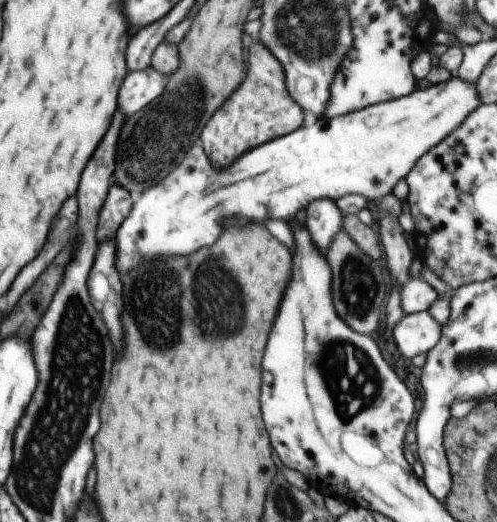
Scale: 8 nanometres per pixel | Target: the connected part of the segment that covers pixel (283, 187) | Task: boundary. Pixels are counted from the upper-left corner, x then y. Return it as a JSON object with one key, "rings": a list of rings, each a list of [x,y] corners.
{"rings":[[[452,76],[443,83],[417,88],[412,94],[340,116],[320,118],[312,126],[298,127],[290,134],[255,146],[232,161],[232,166],[216,170],[198,140],[185,159],[167,177],[145,190],[138,202],[133,203],[131,213],[120,225],[116,234],[117,264],[119,273],[126,276],[142,258],[156,256],[186,256],[200,246],[212,246],[222,234],[224,220],[248,218],[266,220],[280,218],[288,221],[315,200],[338,200],[347,194],[361,194],[371,203],[392,193],[392,189],[412,170],[412,167],[432,147],[439,145],[460,126],[466,117],[481,104],[476,83]]]}

